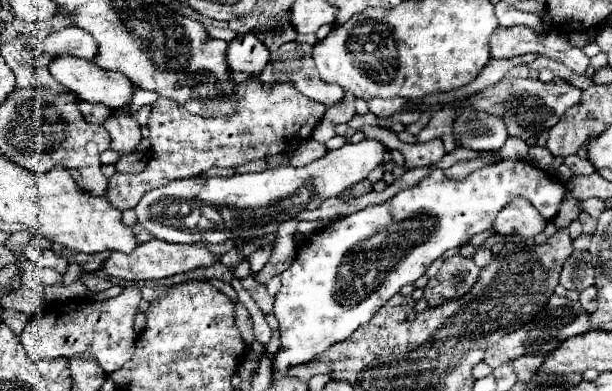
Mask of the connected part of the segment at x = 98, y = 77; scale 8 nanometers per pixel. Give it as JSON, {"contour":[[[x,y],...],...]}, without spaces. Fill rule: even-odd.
{"contour":[[[58,55],[58,57],[54,57],[52,63],[48,65],[48,69],[50,69],[52,77],[58,83],[62,83],[66,89],[74,91],[82,101],[102,103],[102,105],[106,105],[110,109],[120,109],[120,107],[130,105],[132,95],[136,91],[132,81],[126,75],[122,75],[120,71],[104,71],[96,63],[80,59],[80,57],[74,57],[74,55]]]}

